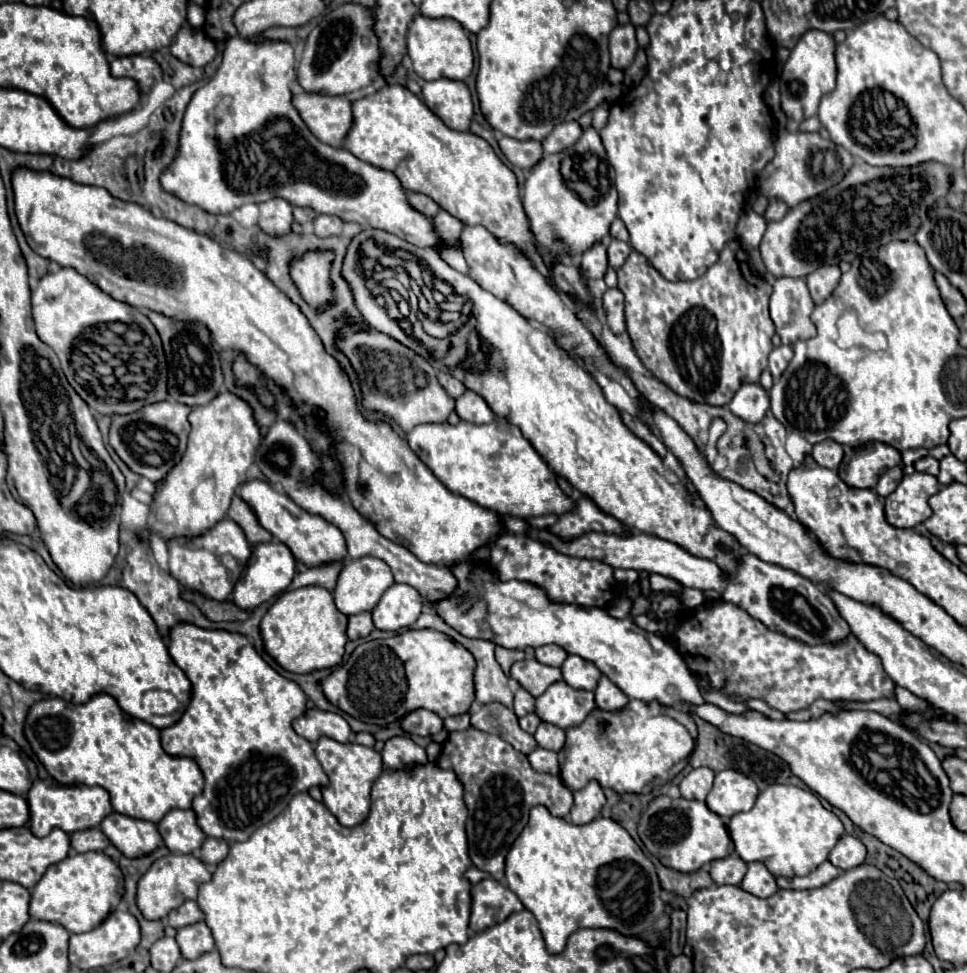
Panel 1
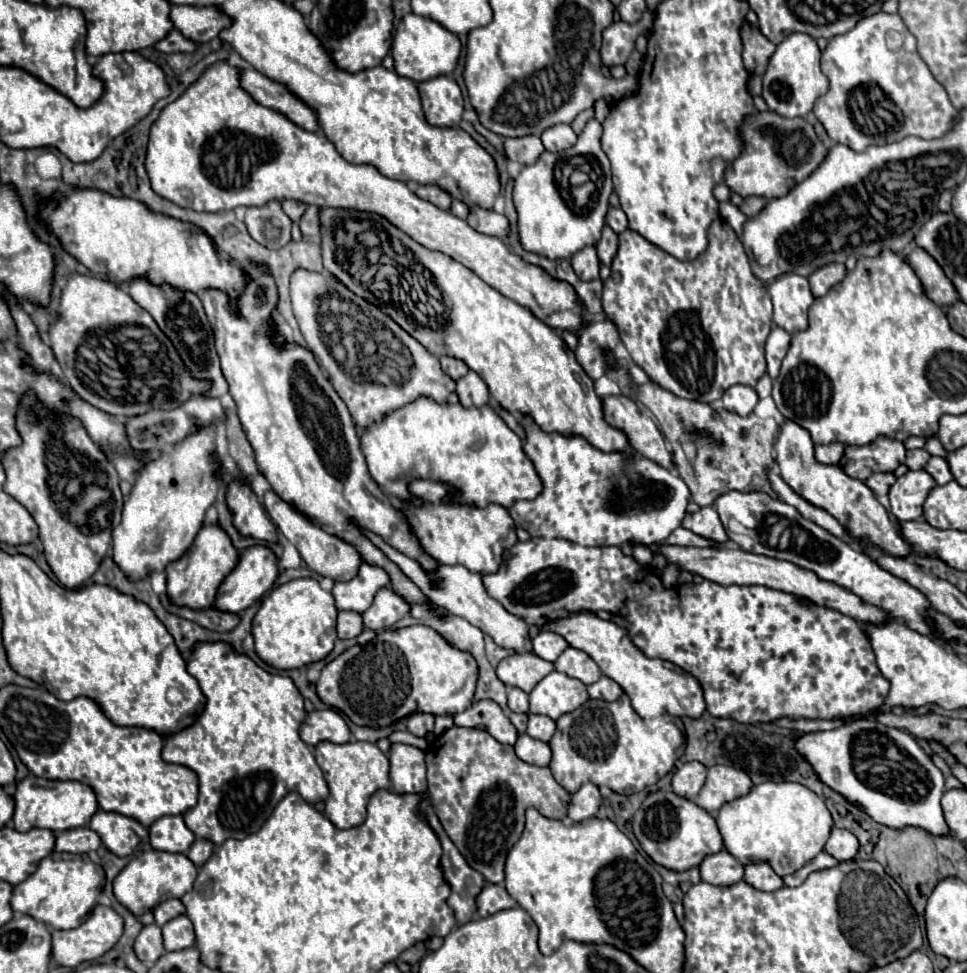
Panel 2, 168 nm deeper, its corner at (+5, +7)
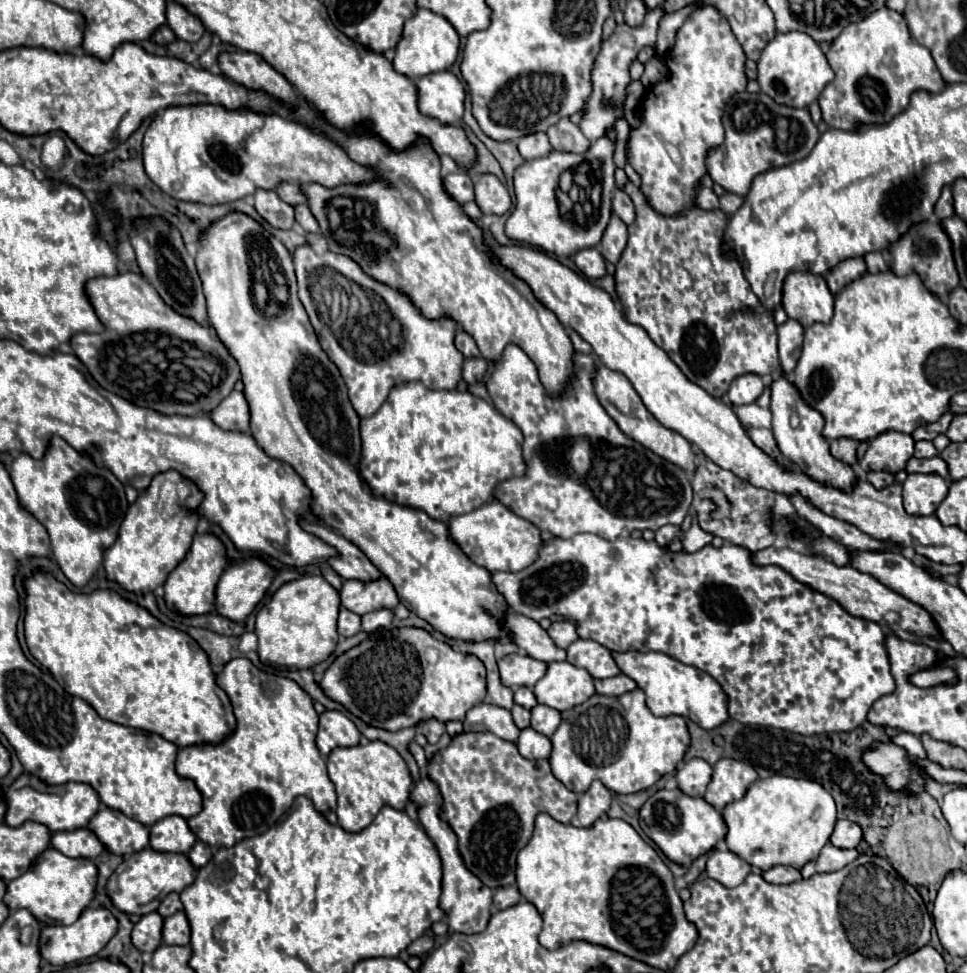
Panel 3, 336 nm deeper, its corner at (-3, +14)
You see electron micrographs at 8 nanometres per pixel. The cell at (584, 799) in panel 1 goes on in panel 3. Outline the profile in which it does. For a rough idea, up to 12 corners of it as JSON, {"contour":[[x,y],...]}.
{"contour":[[600,781],[578,797],[580,825],[608,811],[610,791]]}

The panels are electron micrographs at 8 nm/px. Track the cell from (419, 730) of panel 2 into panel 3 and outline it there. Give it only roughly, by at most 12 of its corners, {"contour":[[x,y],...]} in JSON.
{"contour":[[436,719],[422,721],[418,727],[430,745],[436,745],[446,731]]}

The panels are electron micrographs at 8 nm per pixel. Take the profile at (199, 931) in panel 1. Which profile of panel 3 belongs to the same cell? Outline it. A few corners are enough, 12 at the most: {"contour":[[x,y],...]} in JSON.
{"contour":[[182,911],[164,919],[162,941],[188,945],[190,925]]}

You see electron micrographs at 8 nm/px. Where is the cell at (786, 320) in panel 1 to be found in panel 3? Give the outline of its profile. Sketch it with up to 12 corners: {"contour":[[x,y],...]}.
{"contour":[[790,273],[782,307],[802,327],[832,317],[822,275]]}

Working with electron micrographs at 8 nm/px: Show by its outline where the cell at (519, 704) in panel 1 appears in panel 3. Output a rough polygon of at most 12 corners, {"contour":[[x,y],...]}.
{"contour":[[530,687],[514,689],[514,703],[532,709],[538,701]]}

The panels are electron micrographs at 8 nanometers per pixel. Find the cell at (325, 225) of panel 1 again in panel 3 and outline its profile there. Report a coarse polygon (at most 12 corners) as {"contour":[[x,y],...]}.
{"contour":[[296,205],[294,219],[306,233],[318,231],[308,205]]}

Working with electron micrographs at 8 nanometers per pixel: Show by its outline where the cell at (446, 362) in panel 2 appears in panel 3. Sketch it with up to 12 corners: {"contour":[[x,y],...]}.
{"contour":[[456,331],[456,347],[464,357],[478,357],[476,341],[466,331]]}

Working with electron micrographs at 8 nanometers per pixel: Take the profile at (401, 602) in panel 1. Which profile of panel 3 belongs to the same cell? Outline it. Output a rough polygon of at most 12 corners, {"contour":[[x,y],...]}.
{"contour":[[390,609],[362,615],[362,631],[388,627],[394,619]]}

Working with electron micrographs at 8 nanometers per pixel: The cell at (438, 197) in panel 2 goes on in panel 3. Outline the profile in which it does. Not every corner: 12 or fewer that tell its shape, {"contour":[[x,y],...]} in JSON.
{"contour":[[464,171],[446,175],[444,187],[460,205],[474,201]]}

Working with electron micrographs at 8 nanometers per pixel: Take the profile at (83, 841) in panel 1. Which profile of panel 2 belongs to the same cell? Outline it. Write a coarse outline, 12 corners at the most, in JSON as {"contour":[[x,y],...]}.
{"contour":[[90,828],[56,834],[56,852],[88,854],[102,844]]}

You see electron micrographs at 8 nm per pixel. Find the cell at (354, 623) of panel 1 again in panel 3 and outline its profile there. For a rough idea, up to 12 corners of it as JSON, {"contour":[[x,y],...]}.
{"contour":[[342,607],[338,633],[352,637],[360,631],[360,615]]}

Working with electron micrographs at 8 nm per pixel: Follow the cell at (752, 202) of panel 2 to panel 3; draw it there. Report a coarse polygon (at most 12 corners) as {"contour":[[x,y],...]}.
{"contour":[[724,193],[720,197],[720,209],[726,215],[740,209],[740,195]]}

